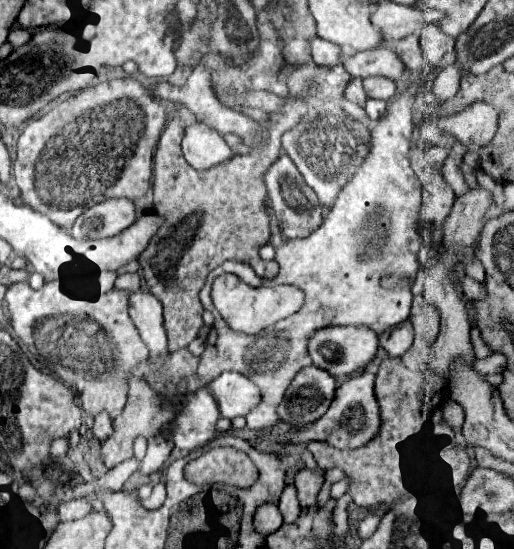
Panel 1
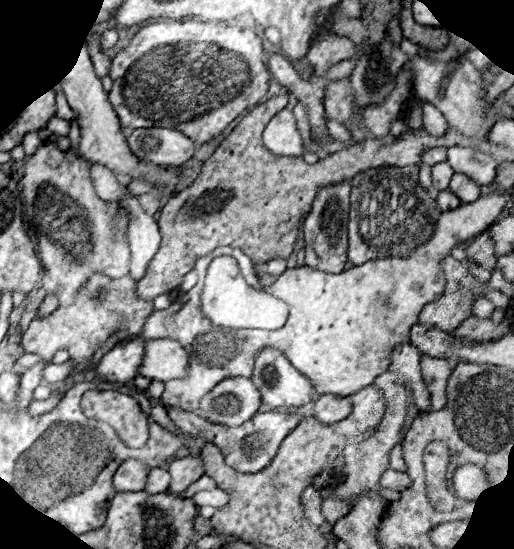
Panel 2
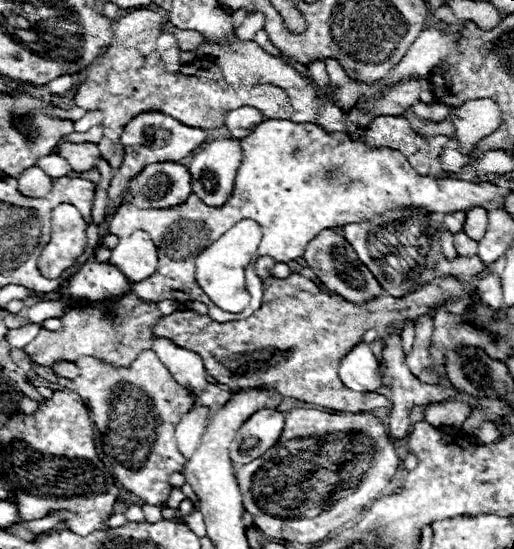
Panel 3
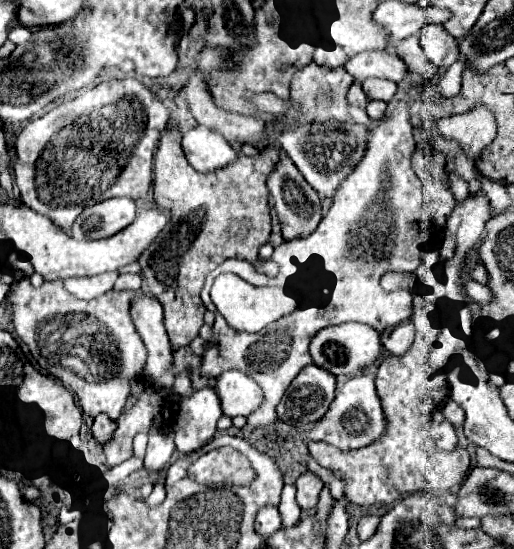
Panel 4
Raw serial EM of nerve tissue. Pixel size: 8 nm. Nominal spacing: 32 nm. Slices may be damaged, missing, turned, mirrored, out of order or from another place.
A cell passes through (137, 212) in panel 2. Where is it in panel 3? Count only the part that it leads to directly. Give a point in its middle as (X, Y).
(186, 369)

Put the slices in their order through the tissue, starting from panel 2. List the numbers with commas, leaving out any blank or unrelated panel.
2, 3, 1, 4

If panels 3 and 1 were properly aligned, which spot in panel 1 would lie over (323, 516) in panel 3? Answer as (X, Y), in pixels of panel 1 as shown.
(51, 130)

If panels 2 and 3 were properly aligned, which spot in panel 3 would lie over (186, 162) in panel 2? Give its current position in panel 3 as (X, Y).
(266, 407)

